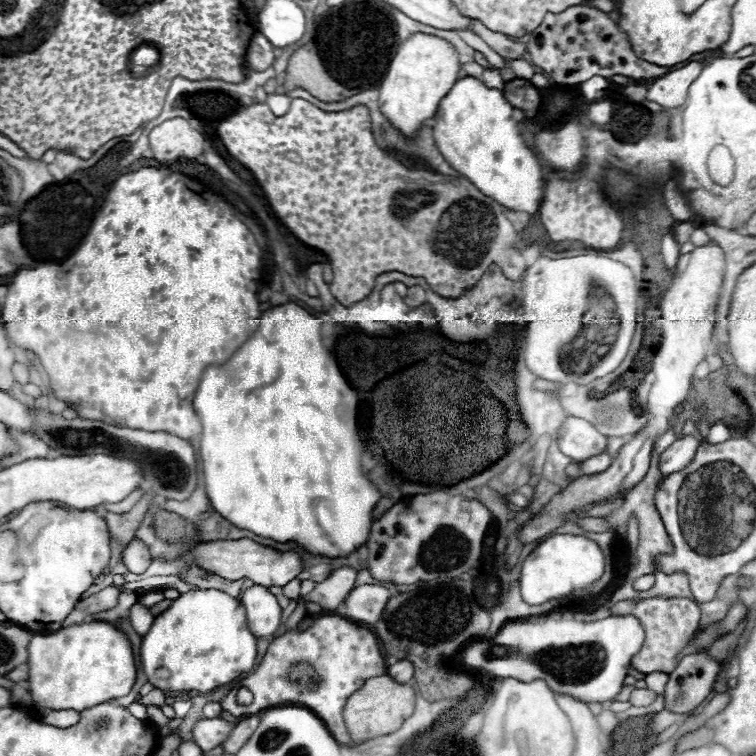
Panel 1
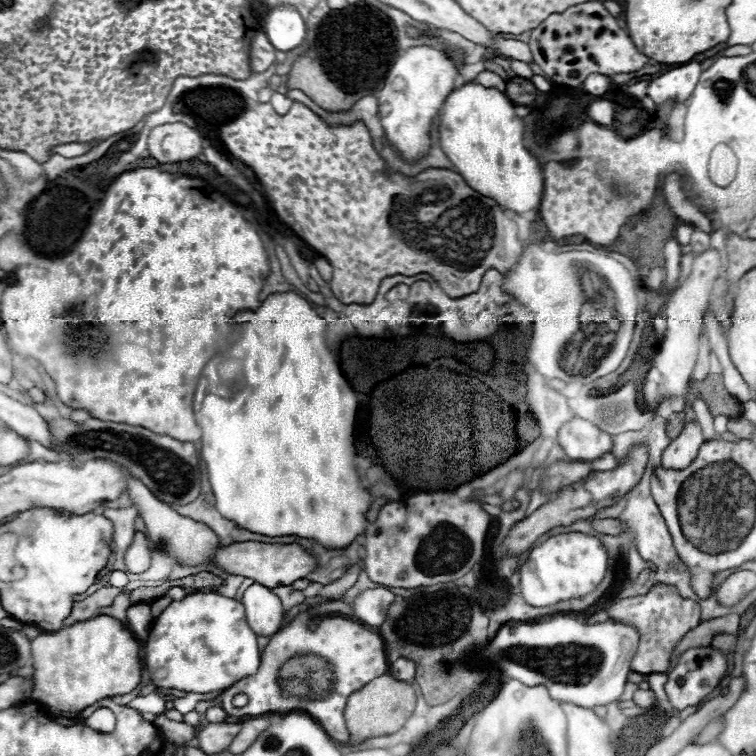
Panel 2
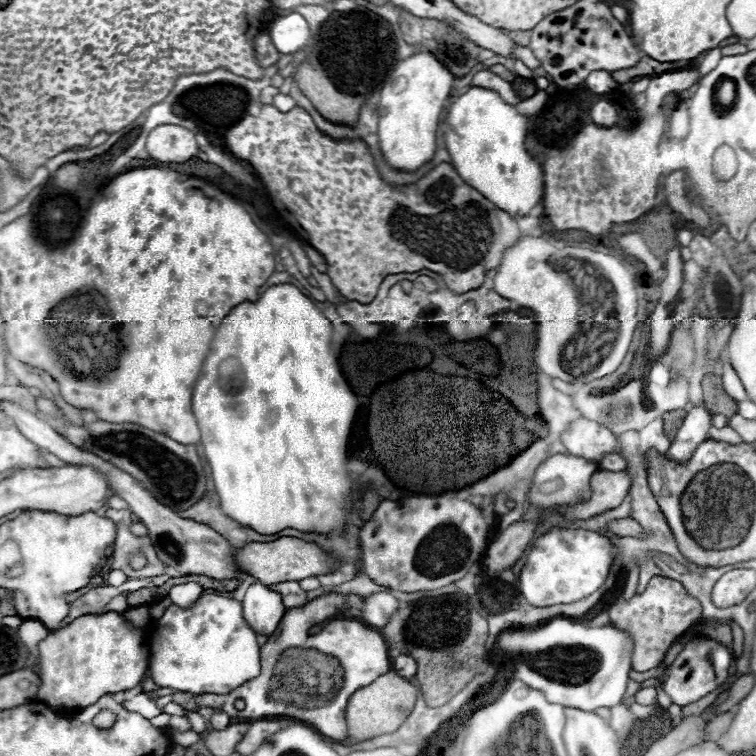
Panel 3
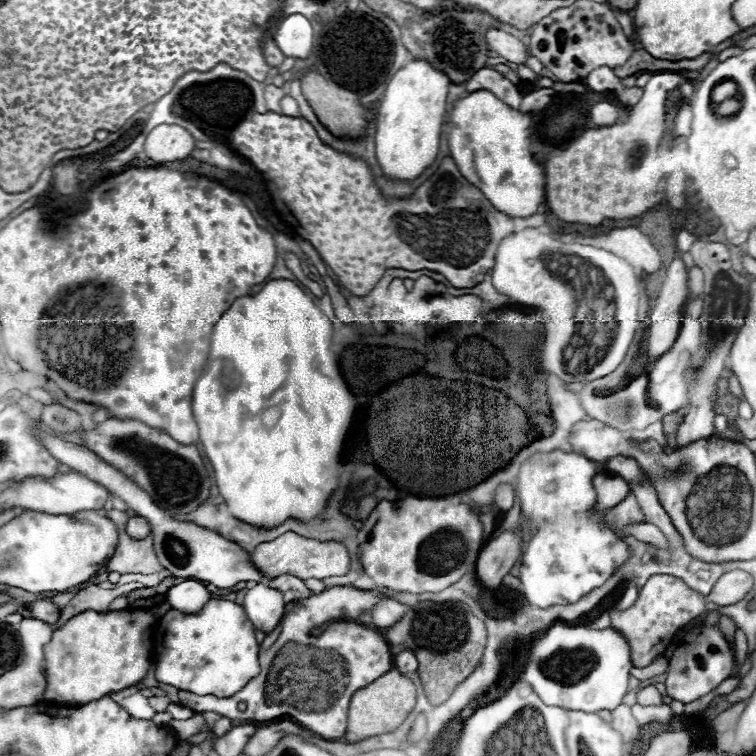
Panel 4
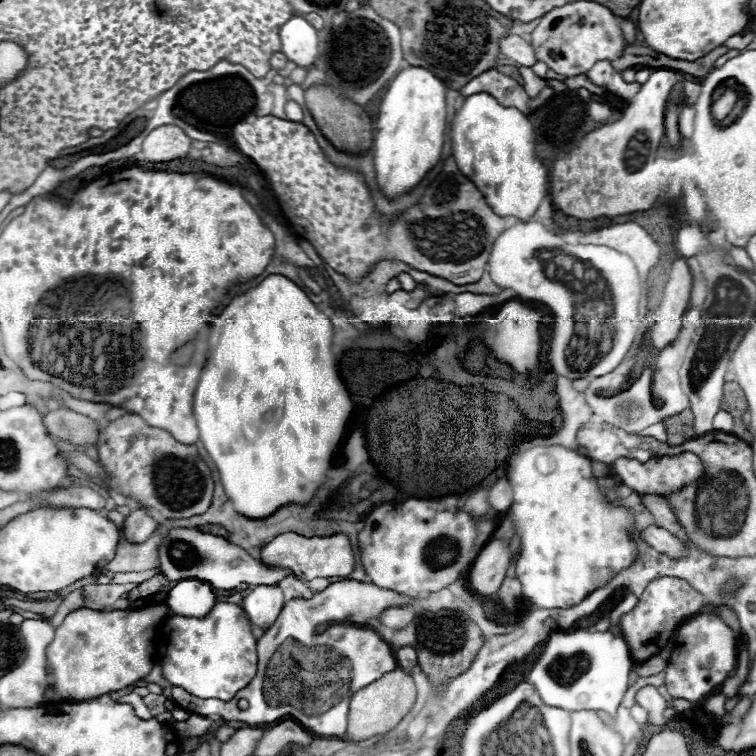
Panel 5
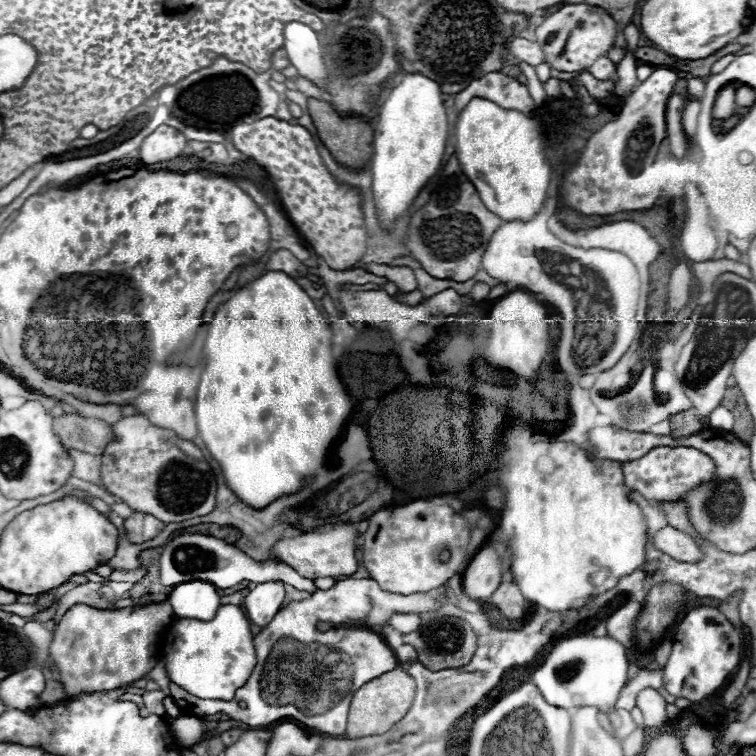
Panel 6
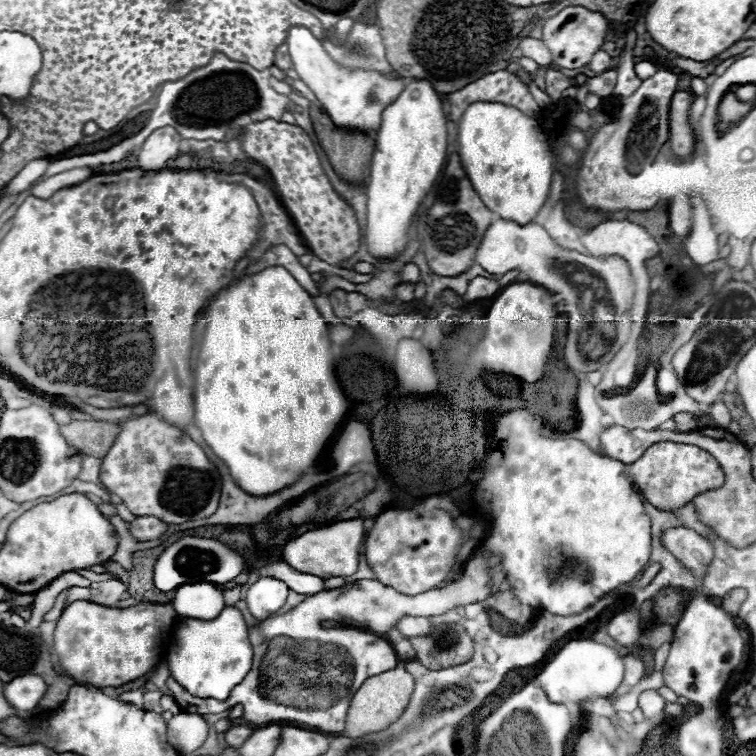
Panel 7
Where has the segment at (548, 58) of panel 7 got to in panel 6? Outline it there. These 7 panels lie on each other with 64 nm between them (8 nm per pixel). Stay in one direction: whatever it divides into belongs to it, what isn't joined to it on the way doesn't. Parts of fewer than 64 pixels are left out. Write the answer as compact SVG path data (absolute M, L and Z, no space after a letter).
M514 38L510 44L510 54L514 54L518 60L524 60L532 66L538 66L544 62L544 52L538 42L530 42L526 38Z

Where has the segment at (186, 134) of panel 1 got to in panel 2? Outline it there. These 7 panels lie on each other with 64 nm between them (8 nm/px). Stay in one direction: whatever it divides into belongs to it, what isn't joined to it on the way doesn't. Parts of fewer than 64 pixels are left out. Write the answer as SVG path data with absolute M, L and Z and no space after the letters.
M162 124L148 134L148 152L158 162L182 162L202 154L200 134L182 124Z

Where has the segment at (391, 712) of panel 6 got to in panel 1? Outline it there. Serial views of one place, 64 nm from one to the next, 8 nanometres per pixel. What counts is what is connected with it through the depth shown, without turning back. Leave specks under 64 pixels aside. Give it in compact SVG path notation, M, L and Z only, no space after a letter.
M388 674L376 676L374 680L366 680L366 684L346 700L344 708L344 720L352 742L360 744L370 738L396 732L404 724L404 720L412 716L414 704L416 704L416 692L412 686L398 684Z

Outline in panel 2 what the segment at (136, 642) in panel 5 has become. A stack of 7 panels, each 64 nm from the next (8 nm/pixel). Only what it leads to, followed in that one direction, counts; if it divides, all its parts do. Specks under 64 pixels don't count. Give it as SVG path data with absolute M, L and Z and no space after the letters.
M96 616L32 642L34 692L32 700L50 712L82 712L102 698L132 692L142 678L140 646L128 628L112 616Z

